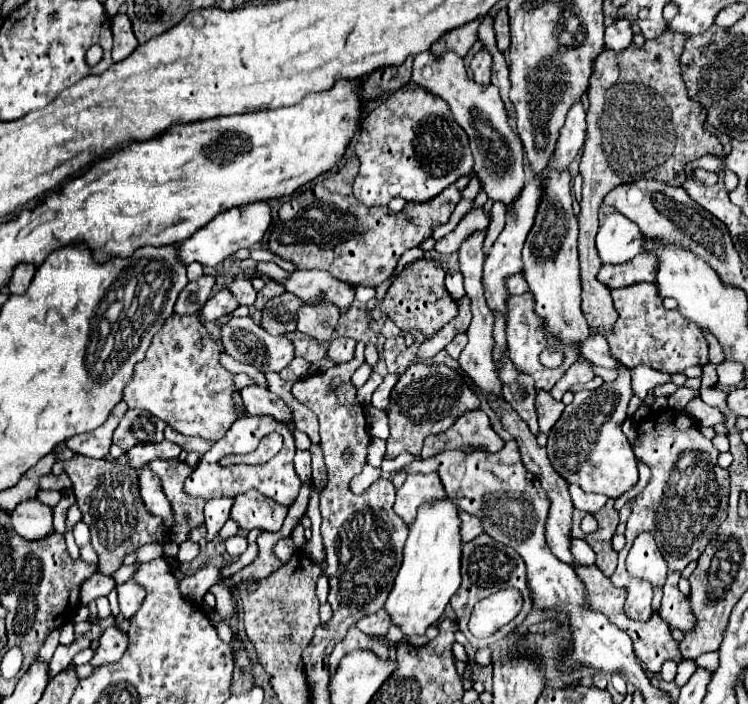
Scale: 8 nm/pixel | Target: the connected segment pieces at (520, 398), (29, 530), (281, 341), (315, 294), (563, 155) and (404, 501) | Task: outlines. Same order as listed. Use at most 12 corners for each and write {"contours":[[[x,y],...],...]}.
{"contours":[[[508,351],[502,353],[502,397],[538,433],[536,387],[520,373]],[[38,499],[18,503],[8,515],[24,539],[54,531],[52,509]],[[252,317],[222,327],[226,353],[262,373],[294,359],[284,335],[270,335]],[[316,269],[294,271],[284,287],[308,305],[334,303],[344,315],[350,285]],[[586,113],[566,117],[548,169],[568,169],[586,137]],[[436,471],[410,473],[394,511],[410,525],[418,505],[446,497]]]}

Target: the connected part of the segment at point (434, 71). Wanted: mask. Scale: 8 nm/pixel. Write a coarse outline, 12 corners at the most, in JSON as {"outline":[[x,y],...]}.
{"outline":[[456,53],[414,57],[412,81],[448,101],[474,173],[510,205],[524,151],[494,85]]}

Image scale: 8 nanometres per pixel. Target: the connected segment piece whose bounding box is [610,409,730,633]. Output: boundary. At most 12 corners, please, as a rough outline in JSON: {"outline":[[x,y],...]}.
{"outline":[[682,411],[640,423],[634,453],[652,469],[610,579],[650,531],[668,563],[662,619],[696,627],[682,569],[726,519],[730,479]]}

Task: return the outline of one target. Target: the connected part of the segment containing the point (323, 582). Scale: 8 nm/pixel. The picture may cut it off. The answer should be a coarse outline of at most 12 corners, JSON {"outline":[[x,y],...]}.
{"outline":[[324,565],[318,577],[316,593],[320,603],[326,603],[328,599],[328,577],[324,577]]}

